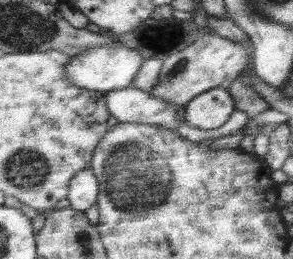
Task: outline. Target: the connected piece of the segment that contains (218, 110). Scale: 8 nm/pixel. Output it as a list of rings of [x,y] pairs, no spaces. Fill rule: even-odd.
[[[218,86],[202,92],[186,104],[184,122],[203,130],[219,128],[229,120],[235,109],[233,97],[228,89]]]

